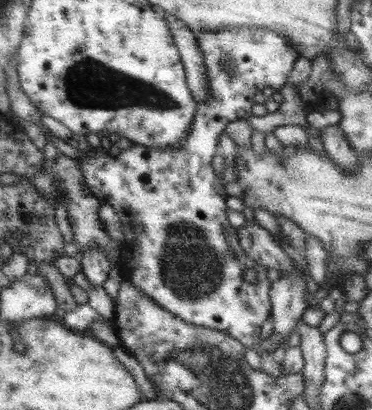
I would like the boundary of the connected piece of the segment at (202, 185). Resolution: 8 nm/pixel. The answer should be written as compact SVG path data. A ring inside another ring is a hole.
M240 26L237 28L218 28L217 30L205 30L204 32L197 33L197 44L201 49L202 55L204 56L205 63L205 74L207 77L208 87L210 88L210 99L205 102L198 102L196 113L194 113L194 119L192 125L190 125L189 130L186 132L185 138L181 141L179 147L174 148L173 150L159 150L156 148L151 148L145 145L133 144L129 149L121 150L119 155L116 157L110 156L108 151L101 150L100 148L94 148L90 146L85 135L80 135L70 131L65 125L62 125L58 120L55 120L53 117L50 117L43 112L41 112L41 118L46 128L48 128L52 135L62 139L64 143L72 145L74 149L79 149L80 151L85 151L85 158L76 158L79 163L83 181L85 181L89 190L100 200L101 205L112 205L114 211L118 214L118 217L128 217L132 219L132 237L126 241L128 243L128 251L132 253L132 269L130 268L130 278L129 282L137 287L144 296L154 299L156 304L160 305L163 309L166 309L170 314L174 314L180 319L184 320L186 323L194 324L196 326L203 326L209 329L218 330L220 332L228 334L238 340L244 347L252 348L253 343L260 342L261 327L267 319L271 316L270 311L270 301L269 301L269 292L271 282L268 280L267 267L262 264L254 261L251 257L246 255L245 249L242 249L242 246L239 244L237 229L233 227L226 215L226 190L224 188L224 183L222 179L218 178L214 174L214 168L212 168L212 158L218 153L217 145L219 144L219 137L221 133L226 129L231 121L245 119L248 120L252 116L252 105L254 105L254 96L262 92L264 87L272 87L272 89L279 91L281 87L286 85L288 81L288 76L294 67L294 62L299 58L299 53L291 46L291 43L278 32L275 32L270 28L256 27L256 26ZM232 62L235 67L231 71L225 71L221 69L224 64ZM246 269L254 269L256 275L258 275L258 282L256 284L249 284L244 282L242 279L242 273Z

